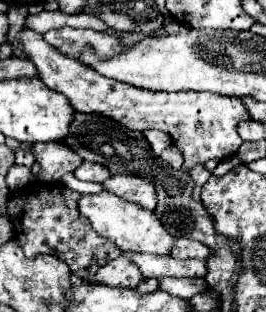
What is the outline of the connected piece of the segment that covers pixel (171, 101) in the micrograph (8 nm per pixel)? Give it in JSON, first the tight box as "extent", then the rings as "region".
{"extent":[20,28,250,172],"region":[[[30,28],[20,30],[20,44],[40,74],[40,80],[46,82],[48,88],[64,94],[74,110],[78,112],[98,112],[106,118],[118,120],[122,126],[130,130],[164,130],[172,136],[174,144],[184,154],[182,170],[189,172],[194,164],[206,164],[208,160],[226,160],[234,156],[242,144],[242,138],[236,132],[238,122],[248,120],[250,114],[242,106],[240,98],[224,98],[208,92],[150,92],[124,82],[110,80],[100,76],[92,68],[82,62],[58,52],[54,46],[46,44],[46,40]]]}

